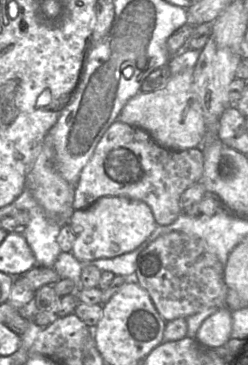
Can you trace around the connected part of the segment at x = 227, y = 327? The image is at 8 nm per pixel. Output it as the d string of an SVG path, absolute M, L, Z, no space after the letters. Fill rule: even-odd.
M221 307L203 321L195 339L205 347L216 349L231 338L231 332L232 311Z

